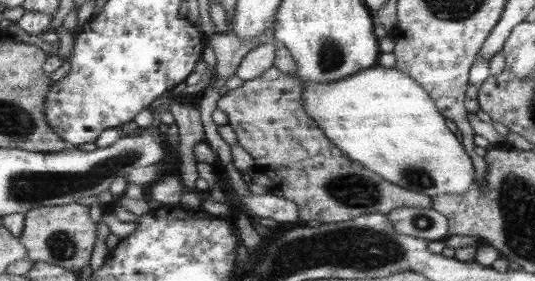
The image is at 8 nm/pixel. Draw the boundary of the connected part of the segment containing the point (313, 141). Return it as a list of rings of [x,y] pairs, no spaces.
[[[270,67],[260,77],[242,83],[237,89],[228,90],[216,103],[216,110],[228,116],[228,125],[236,135],[238,145],[253,158],[257,170],[261,170],[272,182],[272,187],[280,190],[282,197],[295,203],[301,224],[319,221],[321,224],[336,223],[357,218],[362,214],[387,214],[398,207],[428,207],[429,195],[414,192],[382,179],[360,163],[350,160],[340,148],[334,146],[318,124],[306,114],[303,107],[303,89],[293,75],[285,75]]]

